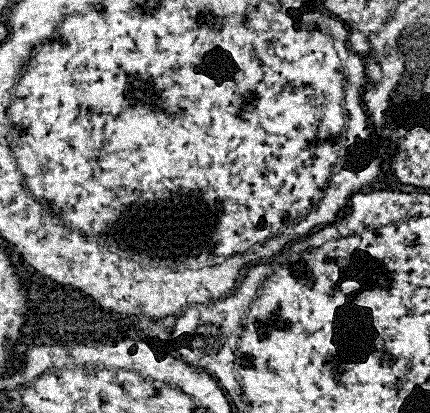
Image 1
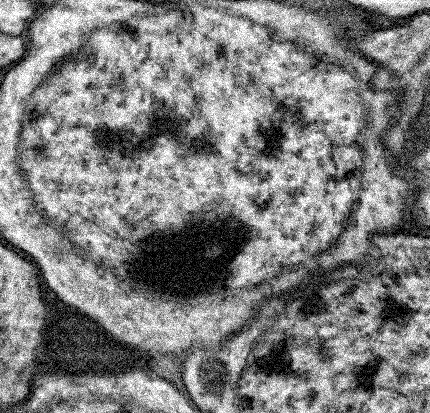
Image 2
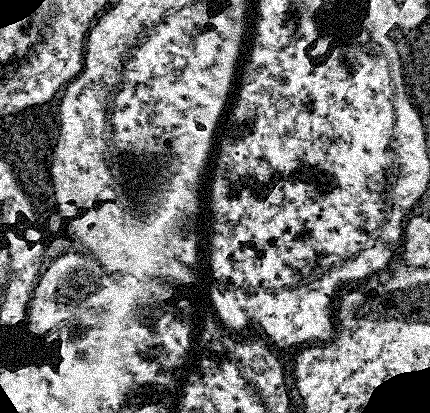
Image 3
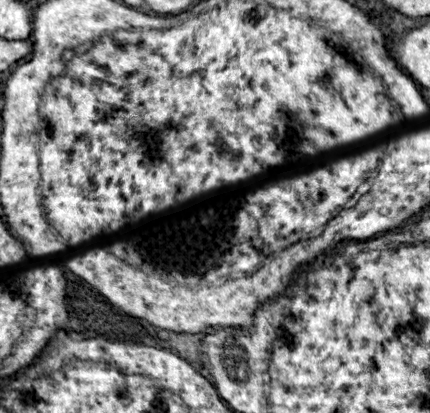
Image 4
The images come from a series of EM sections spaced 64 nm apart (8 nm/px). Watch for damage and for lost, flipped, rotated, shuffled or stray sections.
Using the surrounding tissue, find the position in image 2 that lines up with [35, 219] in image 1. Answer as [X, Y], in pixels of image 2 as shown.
[52, 234]

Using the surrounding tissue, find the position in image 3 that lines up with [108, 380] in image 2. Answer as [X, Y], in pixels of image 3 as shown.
[12, 179]

